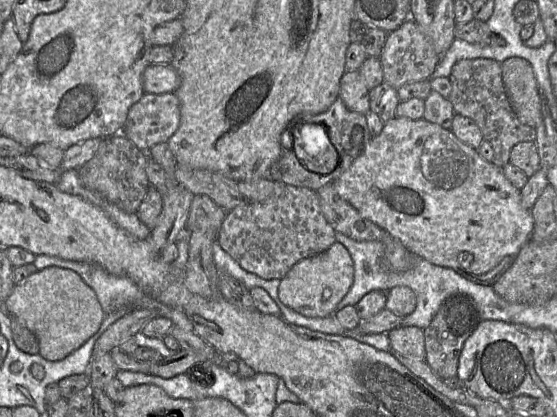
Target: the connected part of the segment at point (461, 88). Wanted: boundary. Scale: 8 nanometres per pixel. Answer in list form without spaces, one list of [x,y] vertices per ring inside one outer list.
[[[489,58],[461,59],[453,66],[449,79],[452,91],[448,99],[455,113],[471,118],[478,125],[484,140],[488,141],[494,149],[493,164],[503,168],[510,162],[510,153],[516,144],[536,140],[536,128],[521,123],[511,106],[503,83],[500,62]]]

